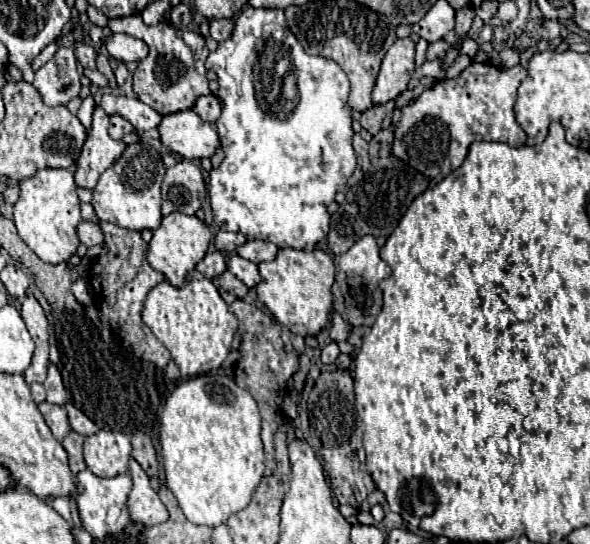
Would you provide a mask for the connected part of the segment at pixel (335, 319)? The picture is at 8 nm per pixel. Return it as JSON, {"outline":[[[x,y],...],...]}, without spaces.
{"outline":[[[333,312],[333,316],[331,316],[331,322],[333,322],[333,326],[331,326],[331,330],[329,330],[331,338],[333,338],[335,342],[347,340],[347,336],[349,336],[349,332],[351,332],[353,326],[347,324],[343,318],[339,318],[339,314],[335,314],[335,312]]]}

